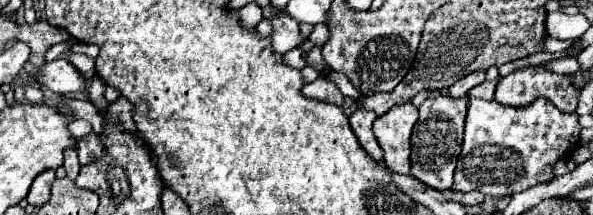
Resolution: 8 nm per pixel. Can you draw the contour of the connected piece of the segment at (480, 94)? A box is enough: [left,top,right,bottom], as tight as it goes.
[468,77,501,100]

